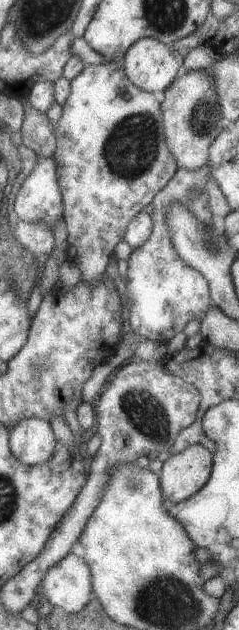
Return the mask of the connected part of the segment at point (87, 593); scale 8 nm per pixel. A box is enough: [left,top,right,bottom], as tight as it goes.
[41,554,96,613]

